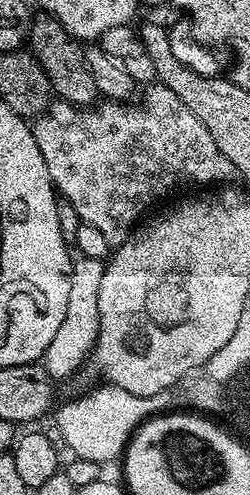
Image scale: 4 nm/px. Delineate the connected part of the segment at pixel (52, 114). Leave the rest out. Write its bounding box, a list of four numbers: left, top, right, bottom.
[31,84,234,248]

